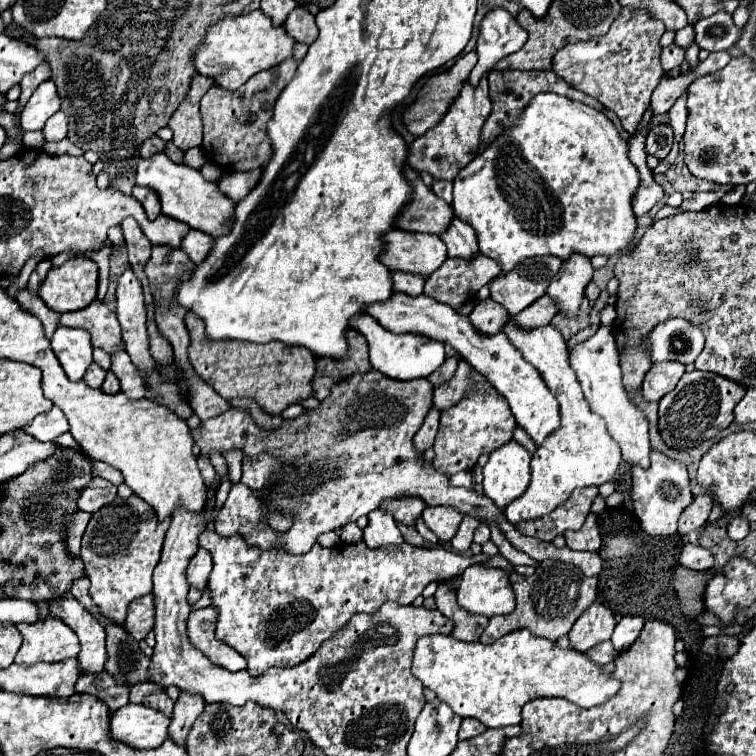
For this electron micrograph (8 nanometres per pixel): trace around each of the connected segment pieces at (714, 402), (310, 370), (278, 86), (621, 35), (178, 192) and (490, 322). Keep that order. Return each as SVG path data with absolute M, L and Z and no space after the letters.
M704 371L684 373L676 389L664 395L660 401L658 427L664 443L676 451L688 451L698 447L702 441L716 437L732 423L732 411L738 405L738 401L744 397L744 393L746 393L744 387L726 381L722 375L712 375Z
M186 315L186 327L190 333L190 347L188 347L190 363L194 365L196 373L206 383L210 383L216 389L216 393L222 395L224 399L248 397L254 403L258 403L262 411L266 411L268 415L280 415L286 407L314 395L310 379L316 373L316 357L308 355L308 351L304 351L302 347L284 347L282 343L268 343L264 347L256 343L208 343L208 339L204 339L204 323L200 323L196 315Z
M288 59L272 69L256 73L236 91L226 91L218 85L212 85L206 91L200 101L200 113L204 121L202 149L208 163L214 163L224 171L252 171L266 163L270 145L264 135L264 123L268 123L272 117L272 103L284 89L284 83L292 79L296 67L298 63L294 59Z
M624 7L620 19L612 23L610 31L600 39L590 39L584 43L572 43L556 53L552 71L560 75L574 89L588 93L598 99L606 109L616 113L622 127L632 135L642 115L648 109L648 99L660 79L664 69L660 65L660 37L666 31L658 19L650 19L646 11L634 11Z
M154 153L152 157L144 159L140 157L136 163L136 185L152 189L162 205L162 213L178 219L192 229L200 229L212 237L222 235L228 231L228 223L232 221L234 201L230 201L226 195L222 195L216 187L216 183L208 183L200 171L172 163L164 153Z
M488 297L474 305L470 319L472 319L472 325L480 327L480 331L488 331L488 335L492 335L492 333L500 331L510 317L508 317L508 311L500 303L496 303L492 297Z

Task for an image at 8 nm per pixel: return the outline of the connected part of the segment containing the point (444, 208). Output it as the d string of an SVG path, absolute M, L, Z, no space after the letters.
M406 165L406 175L414 185L414 193L412 193L412 201L400 213L394 225L404 231L442 235L454 219L452 207L446 201L442 201L440 197L436 197L432 189L428 189L422 183L420 175L414 173L408 165Z

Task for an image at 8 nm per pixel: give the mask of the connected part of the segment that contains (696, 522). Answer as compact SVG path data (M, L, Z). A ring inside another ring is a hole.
M698 495L698 497L694 497L692 505L686 507L684 513L680 515L678 533L680 535L688 535L688 533L698 531L700 527L704 527L710 509L712 509L712 497L710 495Z

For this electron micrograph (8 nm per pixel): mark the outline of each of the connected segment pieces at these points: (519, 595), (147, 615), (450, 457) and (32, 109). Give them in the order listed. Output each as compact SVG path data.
M542 561L538 563L536 573L532 577L522 577L518 573L508 573L508 575L516 595L516 609L510 615L490 617L488 627L480 637L482 643L494 643L502 635L512 633L516 629L528 629L536 637L558 641L560 637L568 635L580 613L584 613L590 607L590 603L596 599L598 579L586 577L576 565L564 561Z
M152 593L132 603L124 627L130 631L130 635L136 641L144 639L154 629L154 595Z
M474 371L474 379L480 381L480 389L472 391L466 399L462 399L456 407L450 407L440 417L440 429L434 441L434 469L442 475L454 475L458 471L472 469L482 453L494 451L494 447L500 447L512 439L512 429L516 427L516 419L512 419L512 413L508 411L506 399L500 399L500 395L480 379L480 373Z
M48 79L36 87L32 97L22 109L20 123L24 131L36 131L42 129L46 119L52 117L60 109L60 97L56 93L56 85Z

